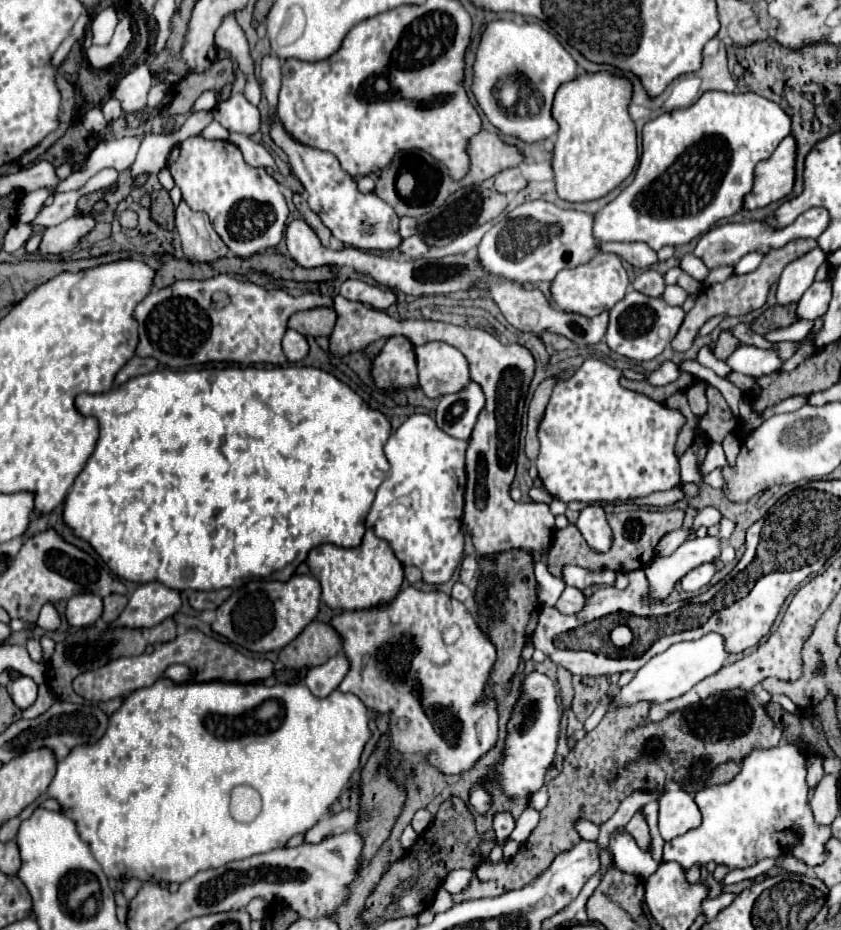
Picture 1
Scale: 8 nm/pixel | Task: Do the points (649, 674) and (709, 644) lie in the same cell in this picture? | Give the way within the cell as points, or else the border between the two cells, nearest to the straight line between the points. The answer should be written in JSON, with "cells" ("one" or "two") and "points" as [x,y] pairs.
{"cells":"one","points":[[679,660]]}

